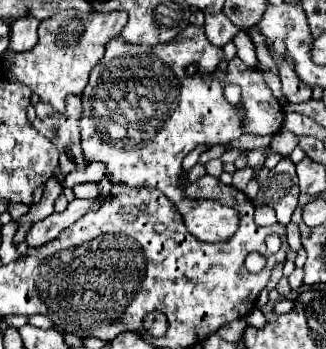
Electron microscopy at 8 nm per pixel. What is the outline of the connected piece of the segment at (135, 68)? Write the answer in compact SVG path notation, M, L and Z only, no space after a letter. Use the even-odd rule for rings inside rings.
M186 26L174 42L158 44L158 46L140 46L140 44L128 44L122 40L122 36L110 40L106 44L106 54L102 62L92 70L86 90L82 92L82 150L86 154L88 162L102 160L106 164L106 172L112 176L112 182L126 182L128 186L146 186L160 190L180 212L186 230L196 236L202 242L226 242L234 236L238 228L238 212L230 206L222 206L216 202L186 202L182 198L182 184L180 176L182 160L188 156L196 146L206 144L228 144L232 140L238 140L242 134L258 134L268 136L276 134L282 128L284 112L282 104L272 96L268 86L264 84L260 72L256 68L246 66L238 56L232 60L226 60L222 48L216 48L208 42L202 26ZM226 62L226 76L216 78L216 68ZM186 64L198 64L196 76L186 74ZM226 84L238 84L242 88L242 104L246 116L242 118L238 110L226 102L224 98L224 86Z

